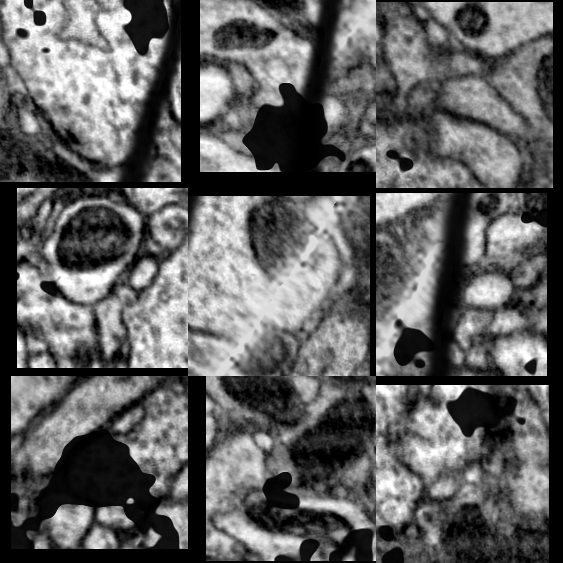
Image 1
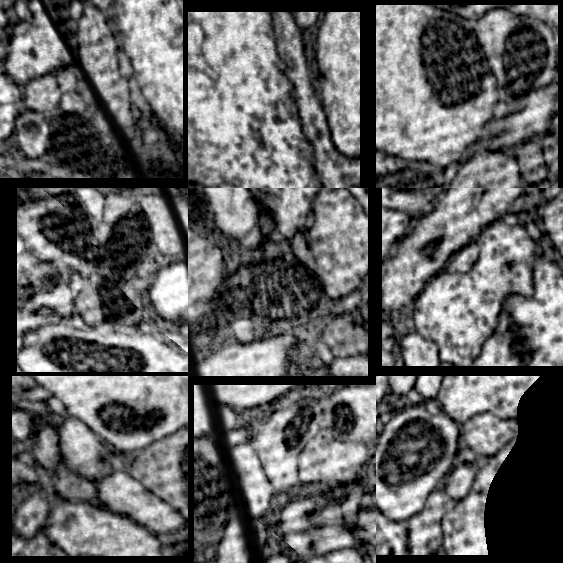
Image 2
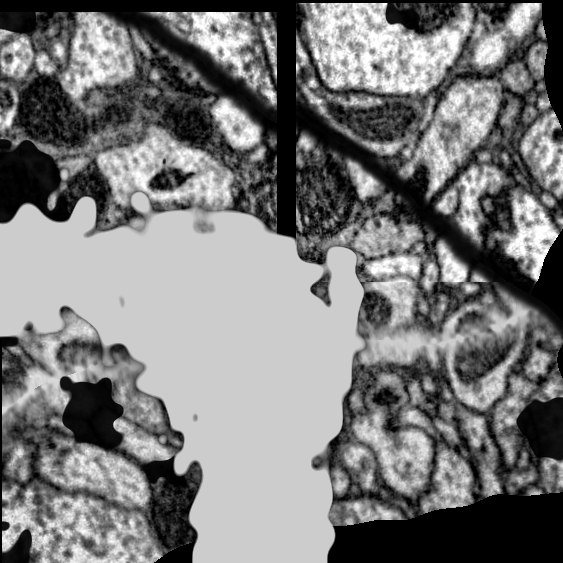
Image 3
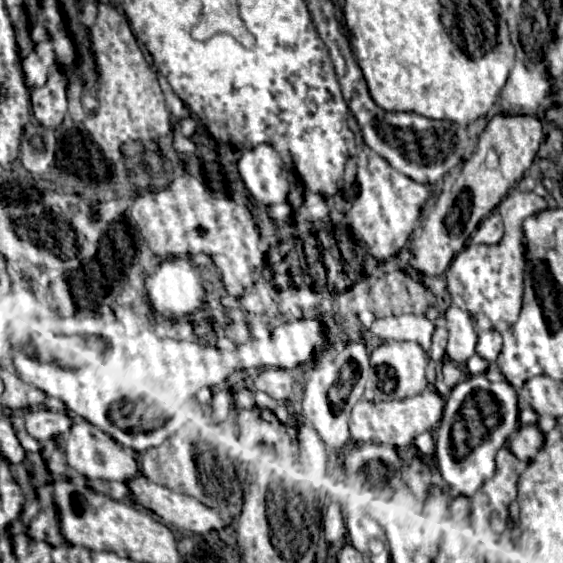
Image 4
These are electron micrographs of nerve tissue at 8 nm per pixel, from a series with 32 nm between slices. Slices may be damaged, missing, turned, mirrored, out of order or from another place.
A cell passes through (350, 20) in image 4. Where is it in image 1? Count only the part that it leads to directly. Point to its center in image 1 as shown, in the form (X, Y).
(243, 264)

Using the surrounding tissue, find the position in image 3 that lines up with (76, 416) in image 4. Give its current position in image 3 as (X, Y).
(29, 360)

